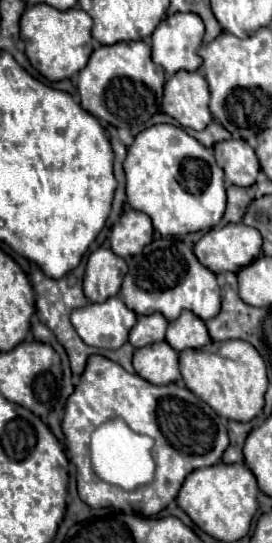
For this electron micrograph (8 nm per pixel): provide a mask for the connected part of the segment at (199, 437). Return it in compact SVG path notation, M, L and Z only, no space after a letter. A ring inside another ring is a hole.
M91 357L81 383L75 393L67 399L63 417L65 445L69 449L69 459L77 469L77 489L79 497L93 509L115 507L123 513L135 513L143 517L157 515L165 509L179 493L185 477L201 467L215 465L221 461L223 451L229 447L227 419L217 415L209 405L205 405L197 395L189 393L183 383L153 385L135 373L127 373L115 361L105 357ZM125 419L131 429L145 433L157 441L153 447L153 457L157 461L157 477L153 485L137 489L137 493L125 493L115 485L101 481L93 469L89 469L89 437L101 421Z

